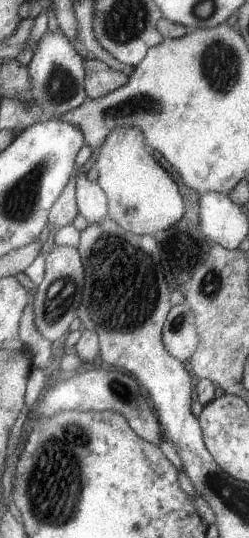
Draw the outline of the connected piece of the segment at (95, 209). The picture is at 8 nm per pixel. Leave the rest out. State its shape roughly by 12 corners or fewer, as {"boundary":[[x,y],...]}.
{"boundary":[[83,168],[76,177],[78,215],[88,224],[106,220],[108,202]]}

